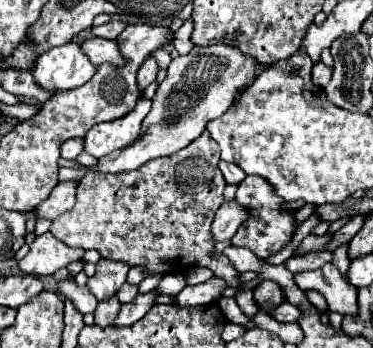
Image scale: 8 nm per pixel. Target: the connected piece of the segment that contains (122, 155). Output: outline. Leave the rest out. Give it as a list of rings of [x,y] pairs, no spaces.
[[[211,45],[211,47],[193,47],[193,51],[185,57],[175,57],[167,68],[167,77],[159,85],[153,107],[143,121],[141,135],[133,145],[125,149],[117,149],[99,159],[95,167],[81,169],[59,168],[59,181],[81,181],[89,171],[97,173],[123,173],[139,169],[143,163],[173,155],[195,141],[211,119],[221,117],[233,103],[233,97],[241,85],[245,85],[253,77],[253,69],[257,69],[257,61],[237,53],[231,45]]]

